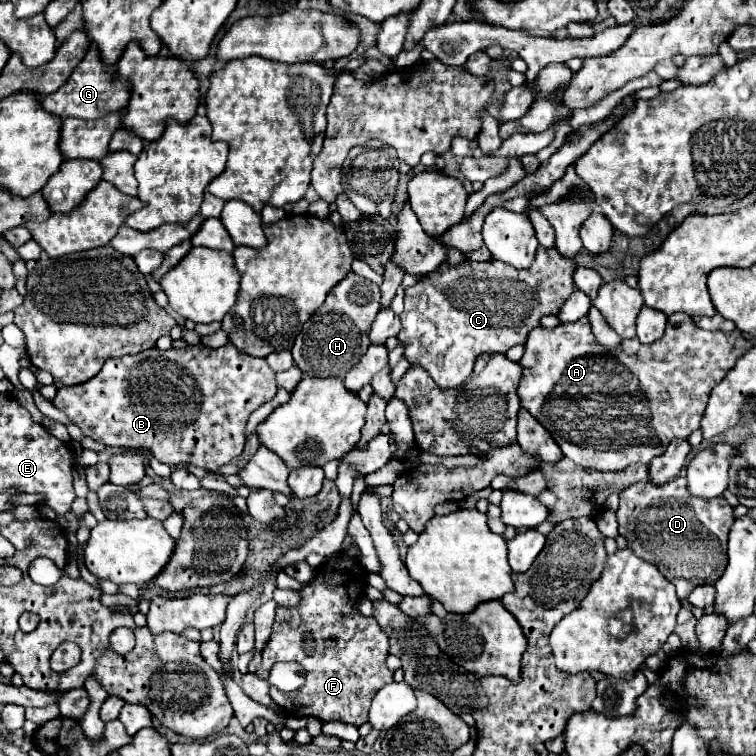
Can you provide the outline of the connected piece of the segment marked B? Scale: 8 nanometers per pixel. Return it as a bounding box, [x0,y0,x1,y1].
[54,343,276,471]

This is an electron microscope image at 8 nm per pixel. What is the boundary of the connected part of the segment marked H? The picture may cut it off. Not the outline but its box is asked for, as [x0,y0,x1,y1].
[292,271,380,379]

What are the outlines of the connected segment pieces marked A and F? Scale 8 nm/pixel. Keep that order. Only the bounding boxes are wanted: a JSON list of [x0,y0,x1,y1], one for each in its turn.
[[518,313,752,471],[256,551,392,727]]

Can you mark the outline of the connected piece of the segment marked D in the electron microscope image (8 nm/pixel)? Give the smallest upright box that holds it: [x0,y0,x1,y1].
[616,475,734,599]

